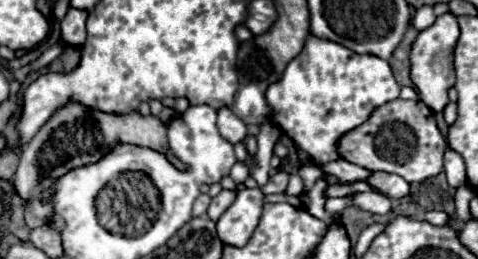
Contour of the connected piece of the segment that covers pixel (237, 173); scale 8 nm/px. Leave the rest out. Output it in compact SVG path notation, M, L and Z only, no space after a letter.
M237 162L237 164L231 168L229 176L231 176L231 180L233 180L233 182L245 182L245 180L247 180L247 176L250 176L250 169L247 168L247 164L245 164L245 162Z

